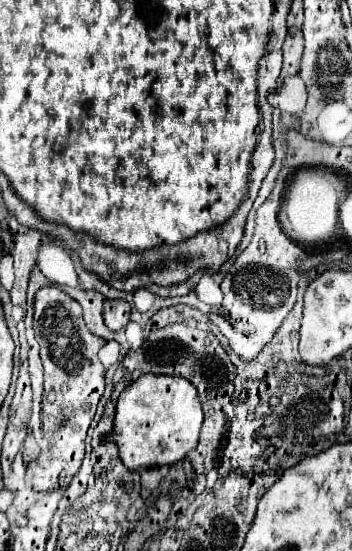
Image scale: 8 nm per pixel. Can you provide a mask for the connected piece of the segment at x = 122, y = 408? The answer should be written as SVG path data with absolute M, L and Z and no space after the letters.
M141 375L117 401L113 431L119 457L127 469L173 465L197 447L201 423L201 403L191 381L181 375Z

